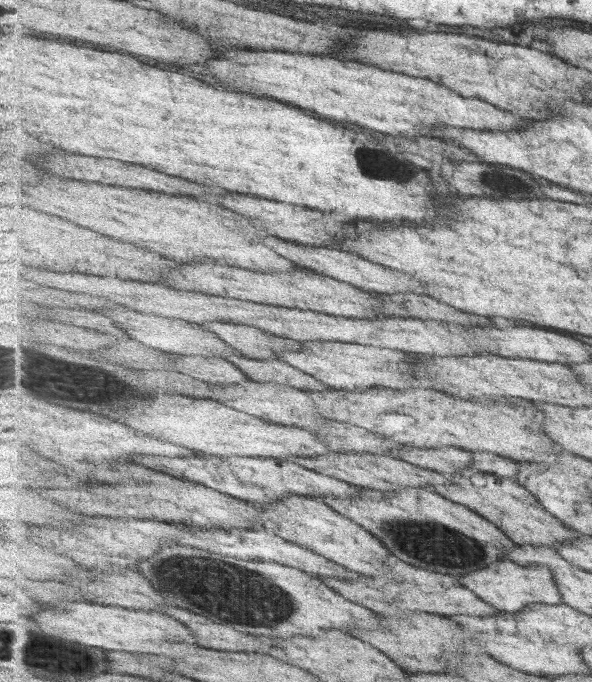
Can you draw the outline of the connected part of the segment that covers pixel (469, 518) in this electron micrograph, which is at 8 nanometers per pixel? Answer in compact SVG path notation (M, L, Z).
M408 486L391 491L360 487L356 496L321 496L320 500L358 522L385 542L394 556L399 556L400 560L424 573L438 572L442 576L461 577L494 562L506 560L504 554L516 546L516 542L488 517L445 498L429 487Z

